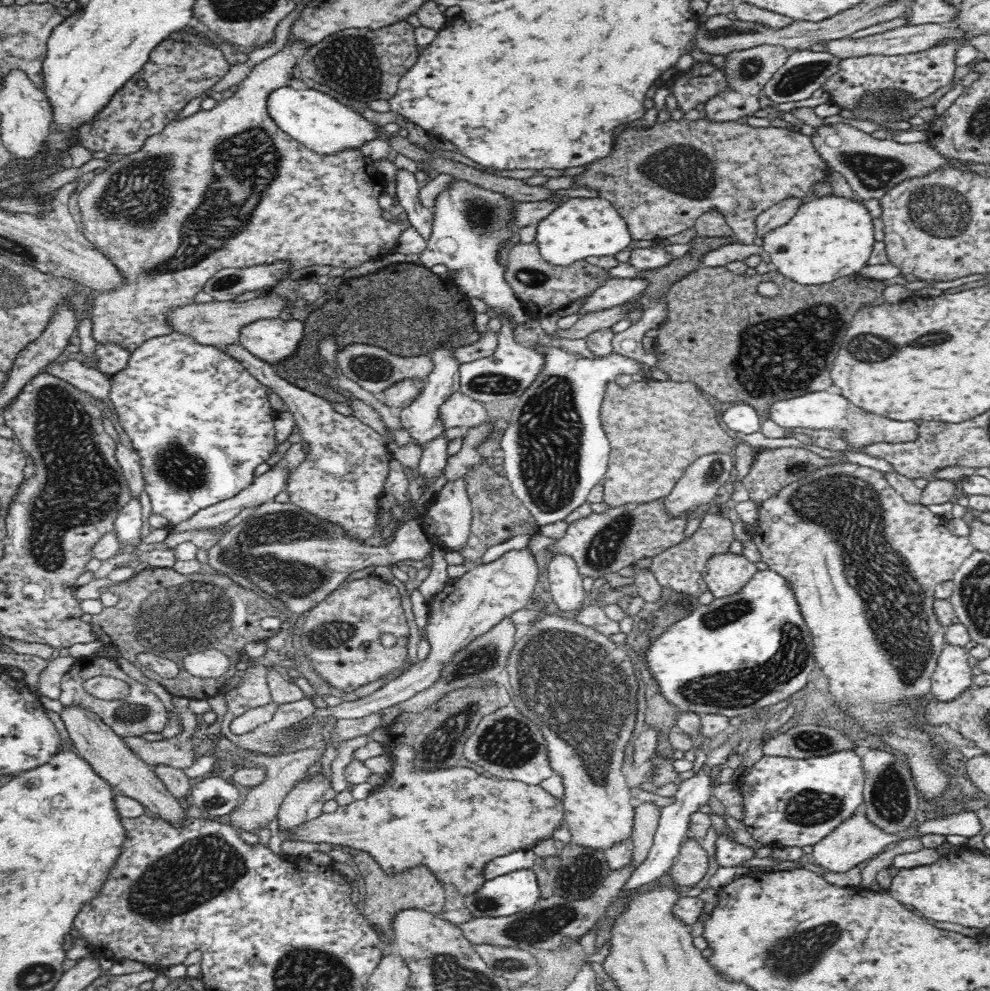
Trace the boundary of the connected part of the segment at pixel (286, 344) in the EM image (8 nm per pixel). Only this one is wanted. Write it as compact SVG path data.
M270 318L254 320L252 324L246 324L240 332L238 344L260 360L268 364L278 364L288 360L296 352L302 338L304 338L304 322L297 319L283 321L281 318Z

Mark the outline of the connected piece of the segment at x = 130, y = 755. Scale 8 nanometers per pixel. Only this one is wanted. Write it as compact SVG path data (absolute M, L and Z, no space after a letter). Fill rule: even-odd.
M82 705L65 706L61 712L70 738L70 745L79 757L86 760L96 774L114 786L117 793L138 800L148 810L158 814L162 820L167 820L174 826L180 826L186 820L186 809L180 805L180 800L168 791L162 780L154 773L153 767L144 763L127 747L125 740L112 730L98 714L82 707Z

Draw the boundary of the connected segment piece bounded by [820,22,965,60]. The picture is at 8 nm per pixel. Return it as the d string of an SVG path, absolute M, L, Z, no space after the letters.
M930 22L926 24L906 24L882 33L868 35L864 38L853 39L846 37L838 40L826 40L826 42L820 43L826 46L828 52L836 55L836 57L840 57L840 60L842 60L855 56L896 56L912 54L933 47L946 39L963 41L965 39L965 32L959 28L943 26L942 23Z

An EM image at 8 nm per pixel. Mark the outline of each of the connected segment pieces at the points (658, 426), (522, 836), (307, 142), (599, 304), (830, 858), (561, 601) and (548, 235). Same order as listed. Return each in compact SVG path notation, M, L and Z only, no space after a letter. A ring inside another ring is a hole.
M645 378L642 381L633 381L627 387L621 387L615 382L610 382L606 386L606 392L604 394L604 401L600 411L600 420L602 423L602 429L606 433L610 445L610 456L608 464L608 472L604 478L602 478L603 485L603 502L606 502L608 506L614 508L614 506L622 506L622 504L632 504L632 503L646 503L652 502L652 500L658 500L658 498L667 497L674 484L684 476L685 470L700 456L706 454L716 454L716 452L721 452L722 454L729 454L734 452L737 439L730 437L730 432L726 432L726 428L722 428L722 424L718 423L718 416L715 414L714 408L702 397L702 391L698 389L692 381L656 381L652 378Z
M406 744L396 746L389 756L394 757L393 769L387 774L386 782L374 789L366 799L354 799L346 806L339 806L335 812L322 813L318 818L306 820L292 832L278 830L279 834L290 840L363 850L386 874L399 874L414 866L426 866L442 884L456 887L464 899L474 895L487 881L482 872L490 860L518 850L531 849L540 840L553 838L554 830L564 825L564 803L540 785L498 777L488 778L468 767L417 769L413 762L414 748Z
M282 86L268 94L268 115L278 127L318 155L336 155L347 149L360 150L364 144L380 139L380 128L331 95L316 89L295 90Z
M639 275L635 278L611 277L582 303L579 312L586 315L620 306L643 292L648 281Z
M861 808L854 816L844 820L838 828L834 828L828 836L824 836L820 842L814 844L812 858L814 858L815 864L822 866L825 871L846 872L850 868L854 868L854 866L858 866L860 862L869 860L882 852L884 846L888 846L892 842L900 842L901 840L902 837L884 832L875 824L872 824L866 818Z
M554 554L551 556L547 570L550 596L558 610L576 613L583 608L587 593L582 587L583 576L571 556Z
M598 196L561 201L556 210L552 210L538 223L535 240L546 263L568 267L591 256L615 256L624 250L633 238L617 208Z

